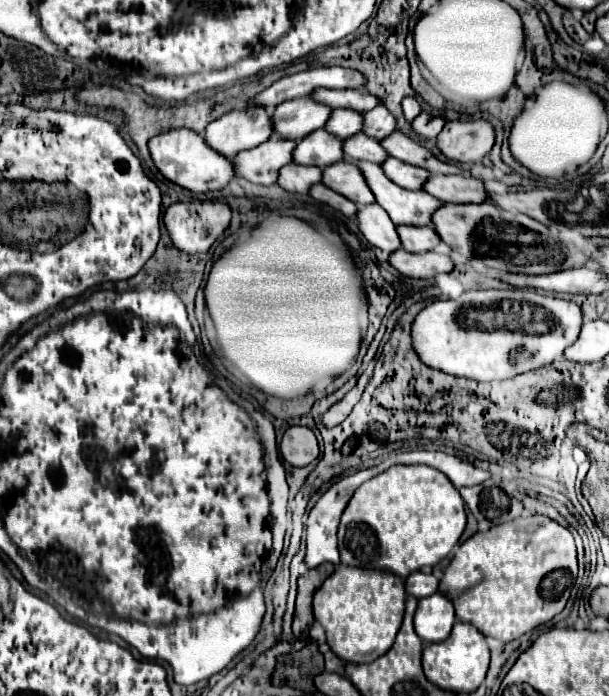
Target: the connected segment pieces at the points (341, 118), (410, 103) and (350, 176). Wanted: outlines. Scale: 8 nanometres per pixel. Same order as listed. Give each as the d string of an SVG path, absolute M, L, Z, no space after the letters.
M334 109L332 117L328 119L328 125L324 125L324 129L334 129L328 131L332 135L336 135L338 139L356 135L362 131L362 117L360 113L352 111L352 109Z
M406 97L406 99L402 101L402 109L404 109L406 121L412 121L412 119L420 113L420 103L418 103L414 97Z
M338 161L336 165L328 165L322 171L322 183L328 189L344 195L346 199L356 203L358 207L366 205L366 203L374 203L374 195L372 195L372 191L366 185L364 175L352 163Z

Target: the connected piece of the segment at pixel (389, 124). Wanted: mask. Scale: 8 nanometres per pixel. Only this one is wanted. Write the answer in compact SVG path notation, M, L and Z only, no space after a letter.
M376 105L376 109L370 109L368 113L362 113L364 117L364 131L368 137L382 141L386 135L396 131L396 119L384 105Z

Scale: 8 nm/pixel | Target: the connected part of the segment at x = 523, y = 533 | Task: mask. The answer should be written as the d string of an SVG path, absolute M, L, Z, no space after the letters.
M532 515L494 525L486 533L476 533L466 539L454 553L450 565L444 569L438 591L452 601L458 621L474 625L486 637L508 643L558 615L570 597L576 575L578 563L572 533L550 517Z

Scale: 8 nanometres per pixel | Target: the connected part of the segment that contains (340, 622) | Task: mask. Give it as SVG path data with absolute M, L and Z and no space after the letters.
M340 565L314 593L314 617L326 631L334 655L346 663L372 663L394 643L406 603L404 581L388 571Z

